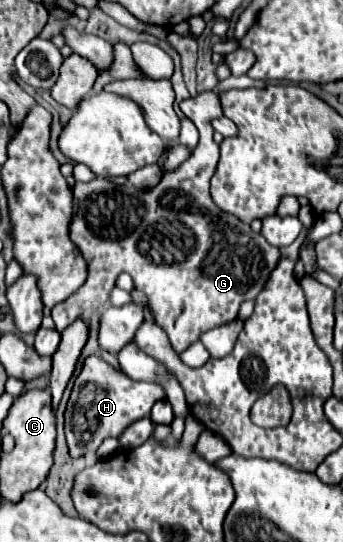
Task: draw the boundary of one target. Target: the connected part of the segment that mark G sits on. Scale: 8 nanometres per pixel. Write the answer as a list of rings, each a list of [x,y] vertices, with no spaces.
[[[203,92],[195,98],[187,98],[183,100],[183,114],[199,131],[197,148],[179,168],[163,174],[155,188],[145,192],[129,192],[127,184],[117,188],[117,184],[109,180],[97,178],[87,184],[77,182],[73,186],[73,216],[69,236],[87,260],[87,280],[67,300],[59,302],[51,310],[59,332],[71,326],[77,318],[85,318],[101,308],[105,304],[105,294],[109,294],[115,278],[121,272],[127,272],[131,274],[135,288],[147,296],[147,306],[155,316],[155,324],[167,332],[171,346],[177,348],[177,352],[183,352],[189,344],[197,342],[203,332],[233,322],[241,302],[253,300],[261,292],[261,286],[267,282],[271,268],[275,268],[277,260],[281,258],[279,248],[267,246],[267,242],[261,240],[247,224],[239,222],[235,216],[223,214],[209,196],[209,180],[219,160],[219,146],[215,144],[214,130],[209,122],[223,116],[219,96],[213,92]]]

